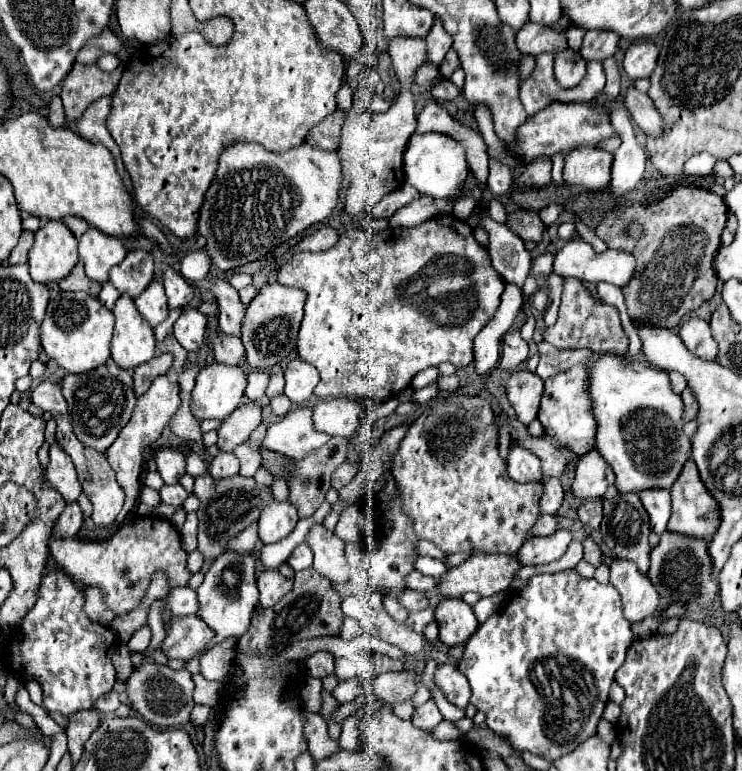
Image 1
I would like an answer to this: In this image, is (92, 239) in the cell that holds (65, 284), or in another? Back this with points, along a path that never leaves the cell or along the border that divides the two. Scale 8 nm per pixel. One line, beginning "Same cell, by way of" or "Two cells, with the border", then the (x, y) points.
Two cells, with the border (79, 260), (82, 260), (84, 262), (86, 275), (92, 281), (97, 281), (98, 283), (103, 284)

